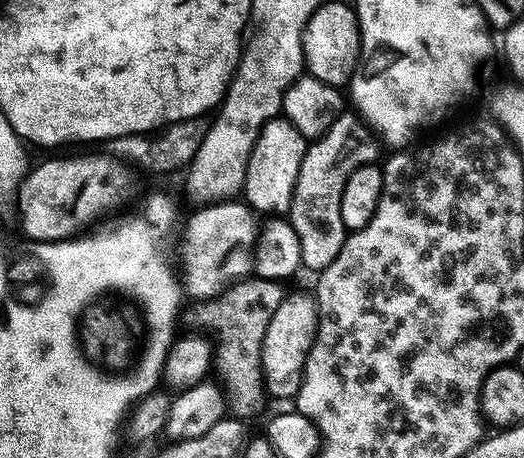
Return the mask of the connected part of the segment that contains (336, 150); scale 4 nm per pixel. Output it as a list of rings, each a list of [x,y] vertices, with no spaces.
[[[353,111],[342,112],[322,137],[308,142],[303,163],[299,167],[299,179],[295,179],[295,191],[287,210],[287,220],[295,227],[295,235],[299,235],[301,264],[306,270],[326,269],[335,255],[339,255],[347,236],[341,210],[343,187],[347,187],[351,171],[378,160],[377,145],[379,141],[373,130]]]

